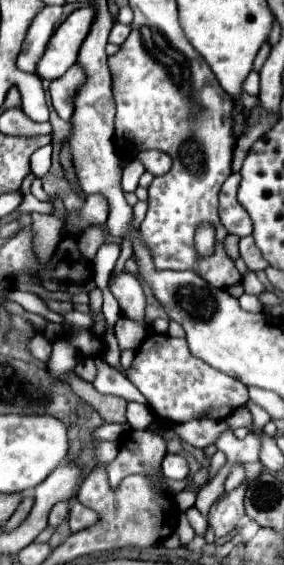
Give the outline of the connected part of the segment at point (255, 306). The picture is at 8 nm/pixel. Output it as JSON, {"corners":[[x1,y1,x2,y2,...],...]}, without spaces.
{"corners":[[244,293,238,300,241,308,246,311,259,313,264,309,264,306,255,295]]}

